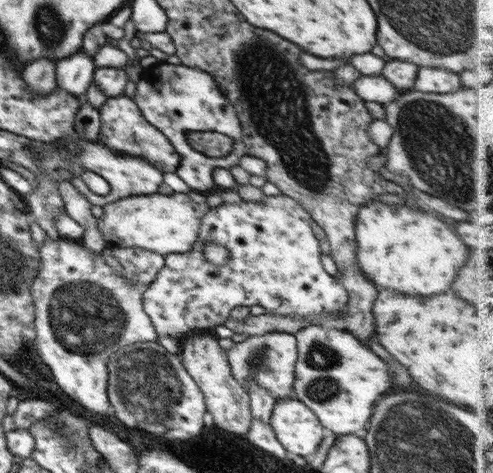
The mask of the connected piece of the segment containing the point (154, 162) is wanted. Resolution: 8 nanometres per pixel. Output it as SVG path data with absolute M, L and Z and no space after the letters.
M125 94L116 98L107 97L107 101L99 108L99 115L101 120L99 141L104 146L127 156L139 156L163 173L176 172L180 166L181 156L167 136L142 116L138 105L132 98Z

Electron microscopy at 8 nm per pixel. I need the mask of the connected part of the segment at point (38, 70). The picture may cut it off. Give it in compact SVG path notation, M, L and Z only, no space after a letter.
M33 60L23 66L22 79L32 94L44 96L56 89L56 65L50 60Z

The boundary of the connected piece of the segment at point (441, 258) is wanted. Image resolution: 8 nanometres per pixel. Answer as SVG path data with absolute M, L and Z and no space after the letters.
M373 199L368 204L361 206L355 222L356 258L366 278L369 278L380 290L389 288L394 292L402 292L408 296L430 296L442 294L451 288L458 271L467 261L470 248L462 244L458 234L446 226L442 220L430 214L422 214L418 210L410 210L404 206L388 206Z

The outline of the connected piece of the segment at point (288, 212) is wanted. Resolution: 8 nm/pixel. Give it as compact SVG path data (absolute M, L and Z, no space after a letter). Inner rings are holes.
M284 194L278 196L267 196L264 200L260 202L248 202L242 201L240 203L222 203L218 207L210 208L209 212L202 218L199 226L199 233L197 241L194 246L191 246L190 250L183 253L168 254L165 256L164 266L161 271L158 272L156 280L147 285L142 289L143 293L143 309L146 314L151 318L152 324L155 326L155 331L158 336L170 336L177 341L182 338L182 334L193 334L193 333L213 333L216 326L222 326L229 319L232 309L237 306L262 306L264 310L267 310L268 314L292 314L301 316L301 318L307 318L307 320L313 320L321 314L337 314L337 312L345 312L348 301L347 290L335 279L331 274L328 274L324 270L321 261L321 250L318 244L318 238L314 235L311 229L310 221L312 221L312 216L304 209L297 200L290 198ZM214 241L215 243L220 243L224 245L229 252L229 259L224 266L217 266L217 264L212 264L209 260L205 259L203 248L209 243Z

